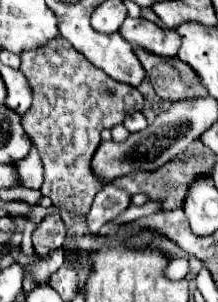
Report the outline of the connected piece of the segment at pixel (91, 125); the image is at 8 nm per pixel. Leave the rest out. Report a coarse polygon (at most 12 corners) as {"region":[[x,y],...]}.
{"region":[[62,36],[20,54],[40,192],[86,216],[100,132],[142,110]]}

